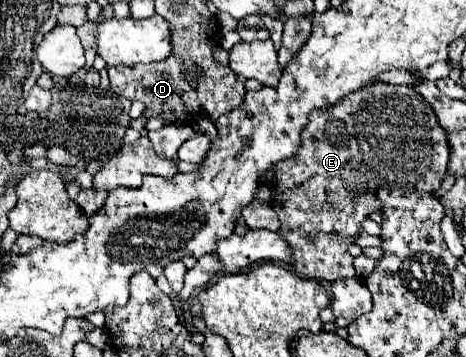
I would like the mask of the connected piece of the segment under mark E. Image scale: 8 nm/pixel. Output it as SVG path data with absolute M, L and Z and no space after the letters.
M386 82L372 84L360 92L354 92L352 96L346 96L326 112L312 112L310 122L302 132L302 146L298 154L274 166L278 178L274 184L272 208L282 224L278 234L288 240L294 254L294 264L290 268L298 276L328 282L356 276L352 256L346 250L362 232L362 222L368 220L372 212L380 212L376 190L398 188L404 192L434 192L444 180L446 166L446 134L440 128L432 106L412 86L392 86Z

